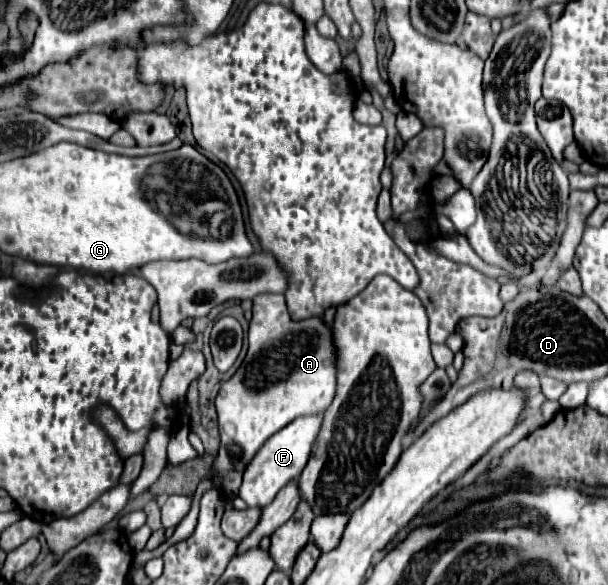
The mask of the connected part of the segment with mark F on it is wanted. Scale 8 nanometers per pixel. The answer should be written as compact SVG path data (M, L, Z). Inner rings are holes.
M323 412L295 418L283 430L273 434L273 438L269 438L269 442L255 454L253 462L243 472L243 484L239 488L239 496L247 502L247 506L267 506L283 486L287 486L291 480L297 480L311 456L313 444L321 430L321 420Z

